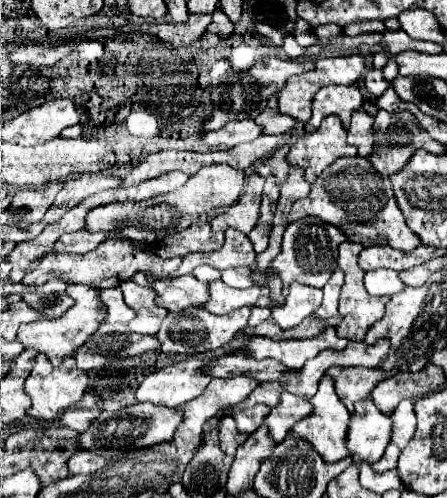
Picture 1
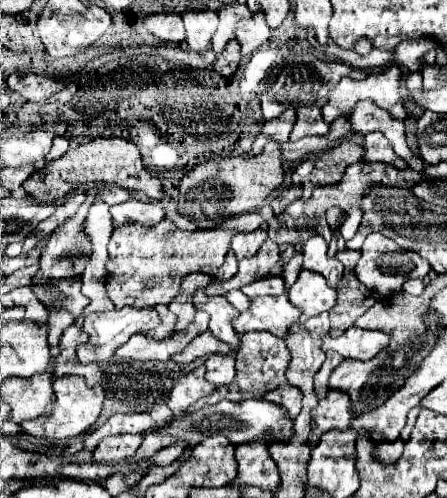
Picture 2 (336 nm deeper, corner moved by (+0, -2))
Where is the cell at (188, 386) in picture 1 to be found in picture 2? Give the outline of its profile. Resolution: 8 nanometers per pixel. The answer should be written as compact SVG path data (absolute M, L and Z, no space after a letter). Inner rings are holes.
M204 368L194 370L194 372L182 376L180 380L176 380L176 384L170 392L170 398L168 398L168 406L174 412L174 416L178 416L178 414L186 412L186 408L192 402L196 402L198 398L212 394L214 388L216 386L204 378Z

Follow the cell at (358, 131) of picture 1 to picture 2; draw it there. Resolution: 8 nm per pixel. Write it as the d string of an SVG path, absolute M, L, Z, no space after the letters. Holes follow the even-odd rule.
M370 132L364 136L364 150L366 150L364 160L368 162L386 162L386 164L400 162L402 166L406 164L402 158L398 158L398 154L394 154L392 144L380 132Z

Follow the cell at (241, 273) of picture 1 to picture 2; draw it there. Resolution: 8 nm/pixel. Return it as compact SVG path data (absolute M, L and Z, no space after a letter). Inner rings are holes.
M268 276L264 280L258 280L258 282L252 282L248 286L242 288L242 292L248 296L248 298L254 298L254 296L278 296L278 294L284 294L284 280L278 278L278 276Z

